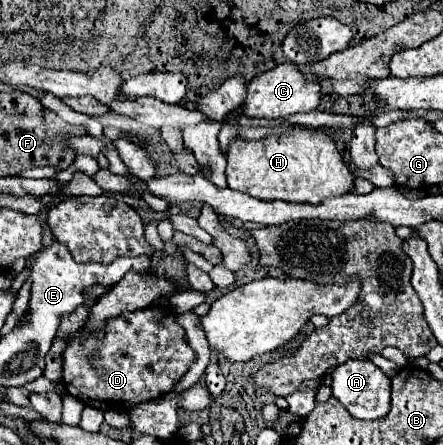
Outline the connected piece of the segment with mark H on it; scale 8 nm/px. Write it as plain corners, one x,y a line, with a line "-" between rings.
294,130
288,136
268,136
264,140
246,142
236,138
228,148
228,166
226,178
228,186
238,192
248,192
260,200
284,200
292,204
320,204
324,196
344,196
354,190
354,176
342,160
340,150
324,132
308,132
308,130

